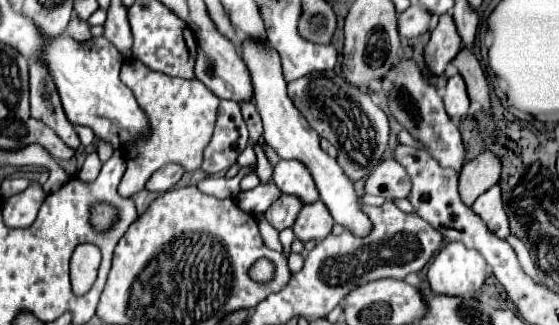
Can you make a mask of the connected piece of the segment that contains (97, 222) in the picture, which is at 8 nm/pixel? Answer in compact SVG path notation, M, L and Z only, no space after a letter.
M107 203L105 205L95 205L91 209L91 225L97 231L107 231L113 225L115 217L117 217L117 209L115 207L109 207Z

